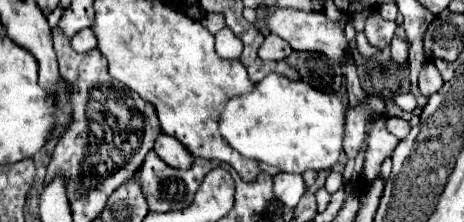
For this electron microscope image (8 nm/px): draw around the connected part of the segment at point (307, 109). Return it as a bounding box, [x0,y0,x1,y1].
[220,74,346,172]

